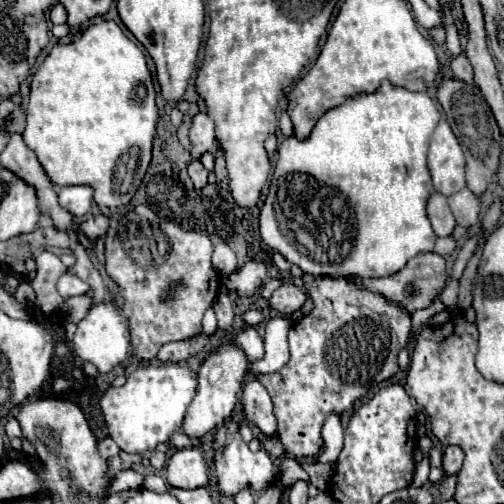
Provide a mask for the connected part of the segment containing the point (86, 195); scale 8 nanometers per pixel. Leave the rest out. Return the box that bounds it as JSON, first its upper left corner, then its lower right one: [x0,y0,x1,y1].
[58,186,92,216]

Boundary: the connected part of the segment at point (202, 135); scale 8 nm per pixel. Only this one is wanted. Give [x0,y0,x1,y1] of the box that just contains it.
[190,114,216,158]

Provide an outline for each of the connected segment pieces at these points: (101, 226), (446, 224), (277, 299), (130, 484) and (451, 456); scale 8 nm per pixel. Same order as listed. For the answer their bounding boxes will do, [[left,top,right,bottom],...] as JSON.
[[80,214,110,240],[428,192,456,236],[270,284,306,316],[106,470,144,494],[442,446,464,476]]

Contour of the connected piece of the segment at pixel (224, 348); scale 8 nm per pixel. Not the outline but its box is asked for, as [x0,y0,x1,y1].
[182,342,248,438]

